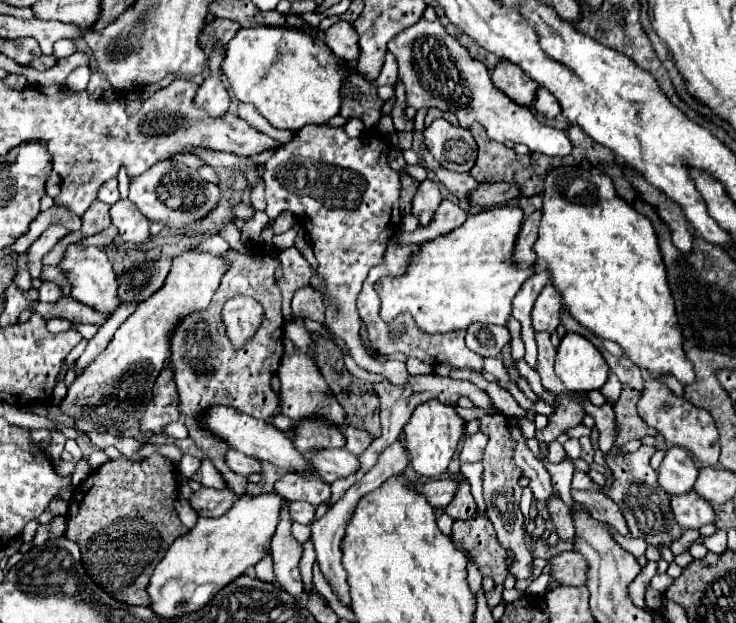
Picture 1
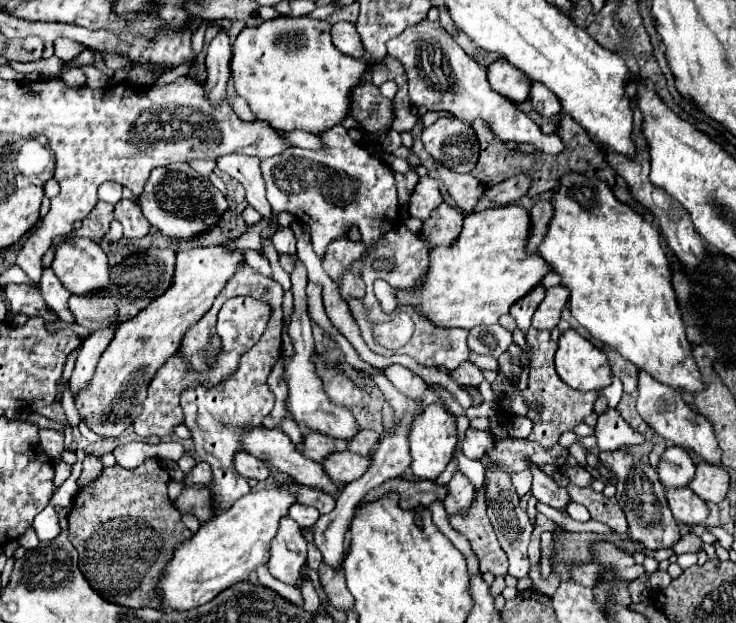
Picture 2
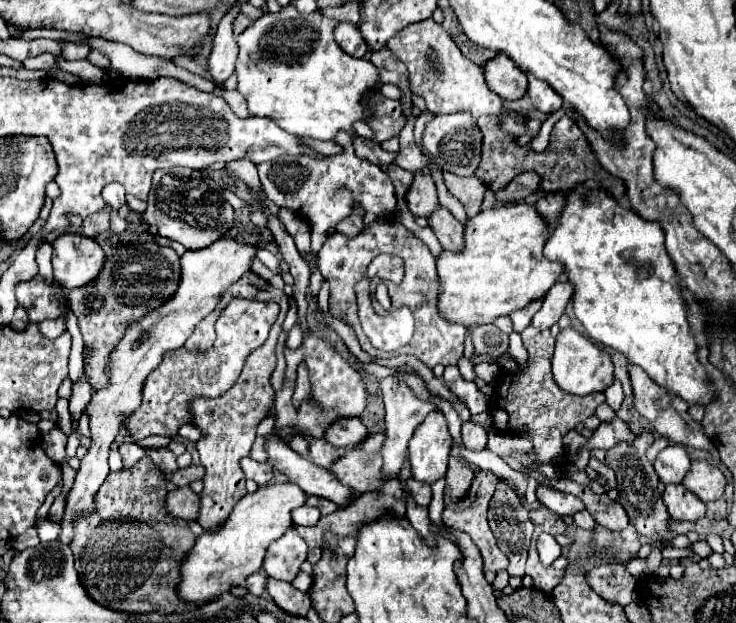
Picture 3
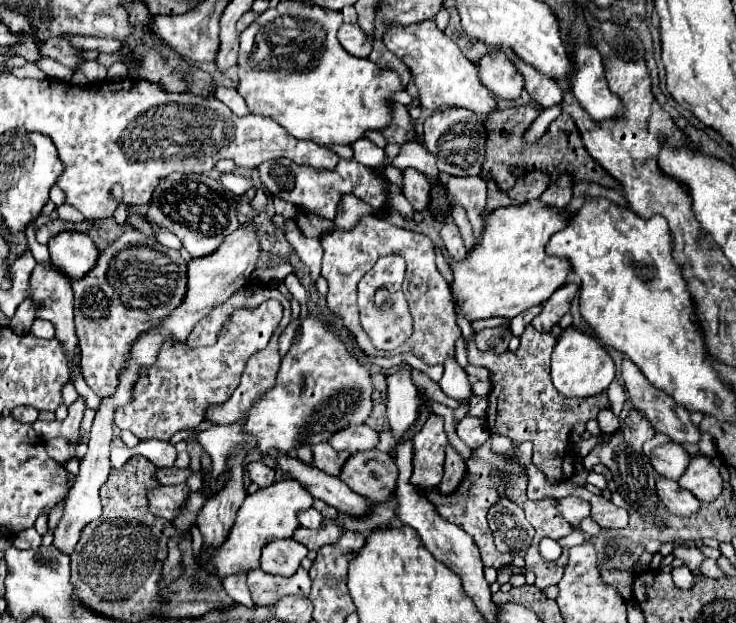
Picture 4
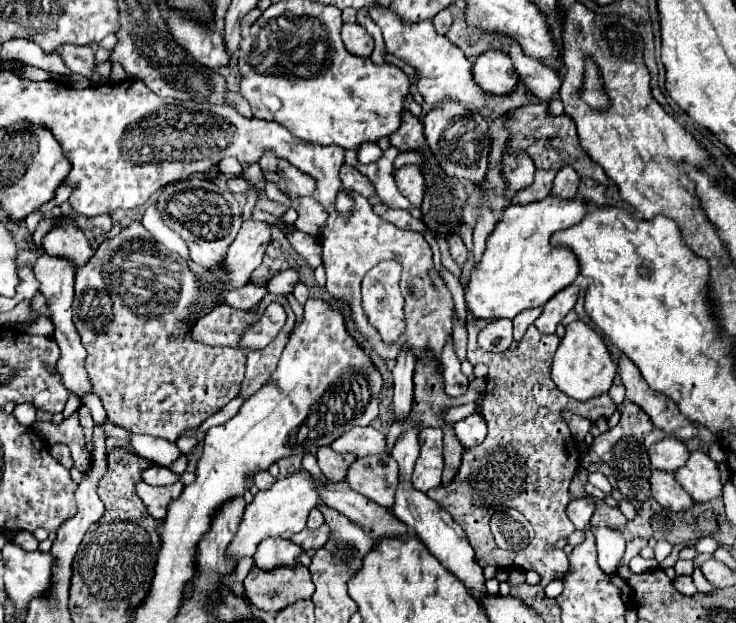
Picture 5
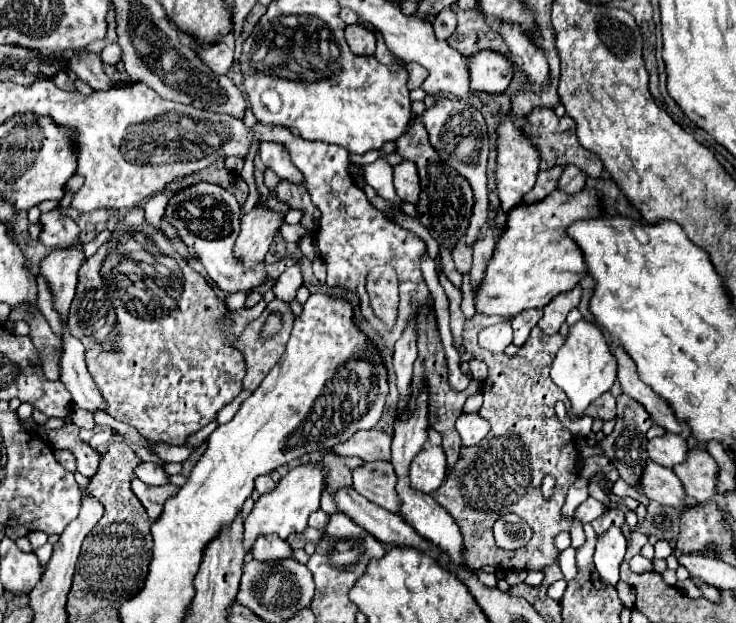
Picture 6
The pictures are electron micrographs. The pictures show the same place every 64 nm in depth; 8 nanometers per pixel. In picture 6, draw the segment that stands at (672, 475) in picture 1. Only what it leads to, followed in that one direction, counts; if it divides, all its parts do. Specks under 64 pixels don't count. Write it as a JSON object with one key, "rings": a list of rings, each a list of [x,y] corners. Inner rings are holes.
{"rings":[[[664,434],[660,438],[652,438],[648,442],[648,456],[652,462],[664,466],[664,468],[674,468],[676,464],[682,464],[686,460],[688,446],[686,440],[678,434]]]}

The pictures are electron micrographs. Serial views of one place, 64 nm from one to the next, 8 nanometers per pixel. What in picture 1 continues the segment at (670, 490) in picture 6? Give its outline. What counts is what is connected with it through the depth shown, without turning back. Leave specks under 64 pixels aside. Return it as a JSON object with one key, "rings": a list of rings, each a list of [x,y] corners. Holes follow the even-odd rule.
{"rings":[[[688,492],[684,496],[672,496],[672,512],[682,530],[700,530],[706,524],[714,524],[716,512],[702,496]]]}

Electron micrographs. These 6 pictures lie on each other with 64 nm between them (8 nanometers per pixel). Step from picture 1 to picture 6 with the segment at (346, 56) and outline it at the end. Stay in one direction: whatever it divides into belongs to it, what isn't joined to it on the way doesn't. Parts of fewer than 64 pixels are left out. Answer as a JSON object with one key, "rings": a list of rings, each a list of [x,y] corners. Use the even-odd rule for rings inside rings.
{"rings":[[[362,24],[346,26],[344,36],[346,36],[346,42],[354,54],[372,56],[376,52],[376,36],[370,30],[366,30]]]}

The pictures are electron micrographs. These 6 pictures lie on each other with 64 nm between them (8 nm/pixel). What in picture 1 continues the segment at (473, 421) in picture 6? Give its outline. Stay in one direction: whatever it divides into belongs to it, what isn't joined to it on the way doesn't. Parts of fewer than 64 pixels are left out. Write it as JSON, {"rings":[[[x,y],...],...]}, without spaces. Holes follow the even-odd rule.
{"rings":[[[476,432],[474,436],[468,436],[464,446],[462,446],[462,452],[460,452],[460,464],[480,462],[482,454],[484,454],[484,448],[486,448],[486,442],[488,442],[488,436],[484,436],[482,432]]]}

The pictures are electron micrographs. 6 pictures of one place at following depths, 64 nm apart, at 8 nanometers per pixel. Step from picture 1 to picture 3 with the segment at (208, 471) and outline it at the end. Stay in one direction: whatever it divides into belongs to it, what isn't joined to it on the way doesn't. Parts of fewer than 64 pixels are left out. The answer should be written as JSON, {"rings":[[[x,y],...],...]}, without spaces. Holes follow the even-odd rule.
{"rings":[[[188,466],[188,468],[180,468],[174,474],[166,474],[168,480],[172,480],[176,486],[190,486],[196,480],[202,480],[206,474],[204,466]]]}

